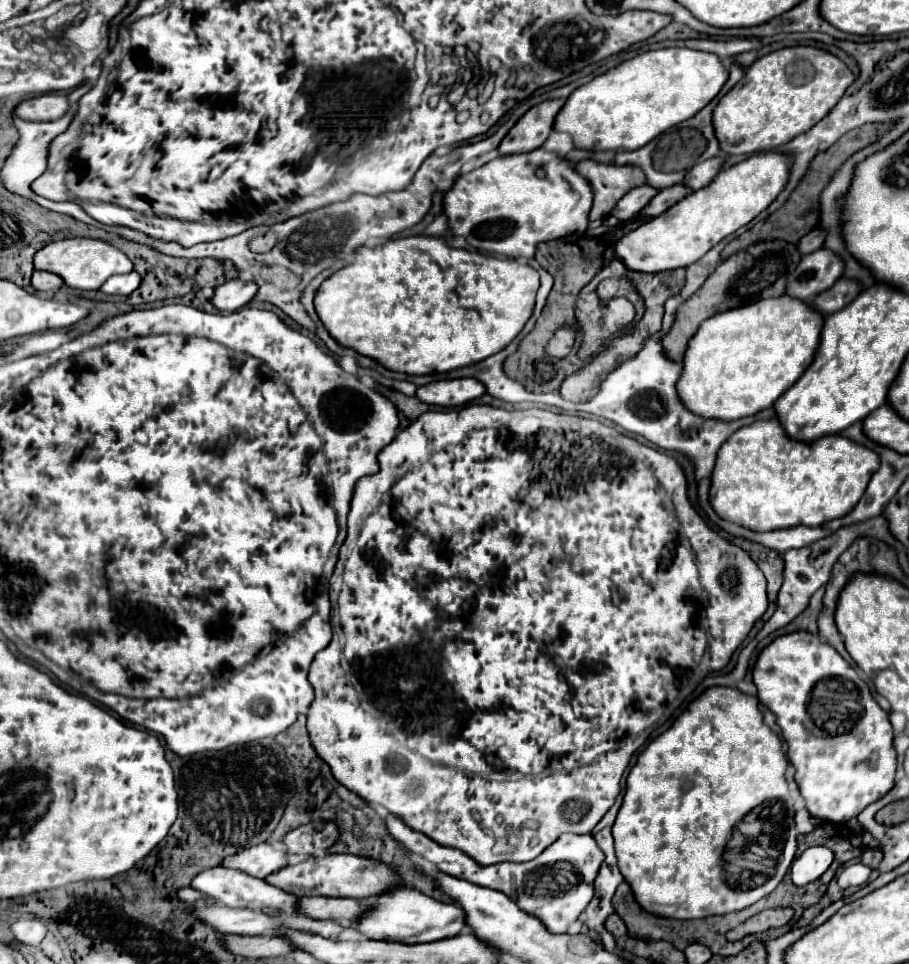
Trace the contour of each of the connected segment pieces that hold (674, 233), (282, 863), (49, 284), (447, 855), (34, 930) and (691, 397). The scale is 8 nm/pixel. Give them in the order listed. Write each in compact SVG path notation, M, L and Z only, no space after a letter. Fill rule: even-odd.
M763 152L723 168L705 188L691 192L679 200L669 212L641 224L637 230L625 234L615 242L615 252L625 260L627 268L639 272L663 272L669 268L687 268L705 256L715 244L747 226L757 218L787 186L793 156L783 152Z
M257 844L253 848L247 848L245 852L239 852L237 856L231 856L229 860L225 860L225 866L237 868L249 876L265 880L269 874L287 866L287 854L285 854L285 850L273 848L271 844Z
M35 270L31 282L33 282L33 286L35 286L37 290L43 290L43 292L55 290L55 288L61 288L61 286L63 286L61 276L57 276L57 274L53 274L53 272L43 272L43 270Z
M389 814L385 822L389 828L389 834L395 840L399 840L407 850L419 854L421 858L425 858L433 864L439 864L439 868L443 868L443 872L449 872L449 876L457 876L461 880L471 880L473 884L485 886L491 890L501 890L511 900L515 900L515 904L521 910L537 916L545 926L549 926L553 934L567 932L569 924L573 924L579 918L579 914L587 908L587 904L593 898L593 880L605 858L605 854L601 852L601 848L593 840L593 836L585 834L585 836L557 838L549 848L545 848L541 852L541 856L537 856L531 862L523 862L523 864L501 862L495 866L481 866L473 858L469 858L465 852L461 852L457 848L441 846L441 844L433 842L431 838L423 836L421 832L411 830L403 820L399 820L393 814Z
M19 920L11 926L17 942L39 946L47 934L47 926L41 920Z
M789 294L757 300L753 304L711 316L705 324L701 324L701 332L693 336L693 344L689 344L689 352L685 352L683 374L677 382L681 400L685 400L691 412L719 420L737 420L771 408L775 400L785 394L811 366L821 340L823 322L825 318L813 310L811 302L795 300Z

